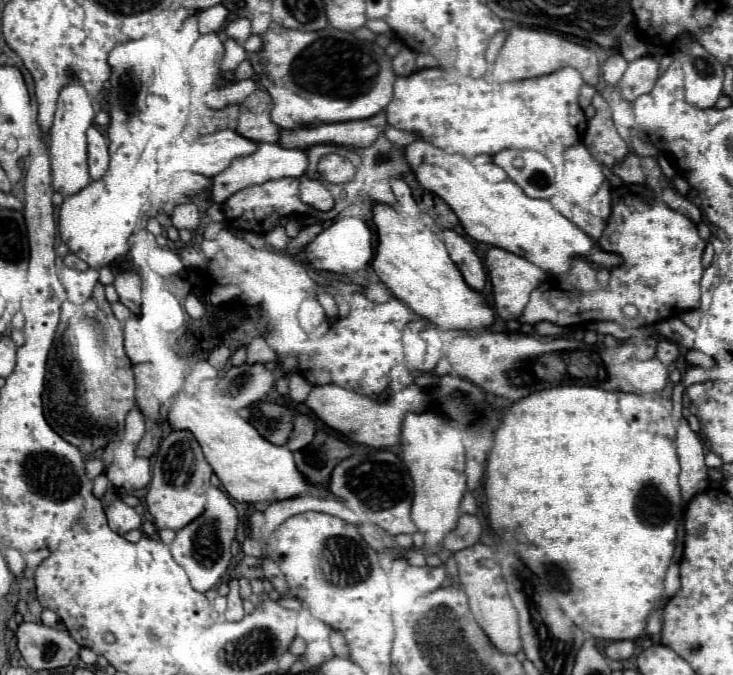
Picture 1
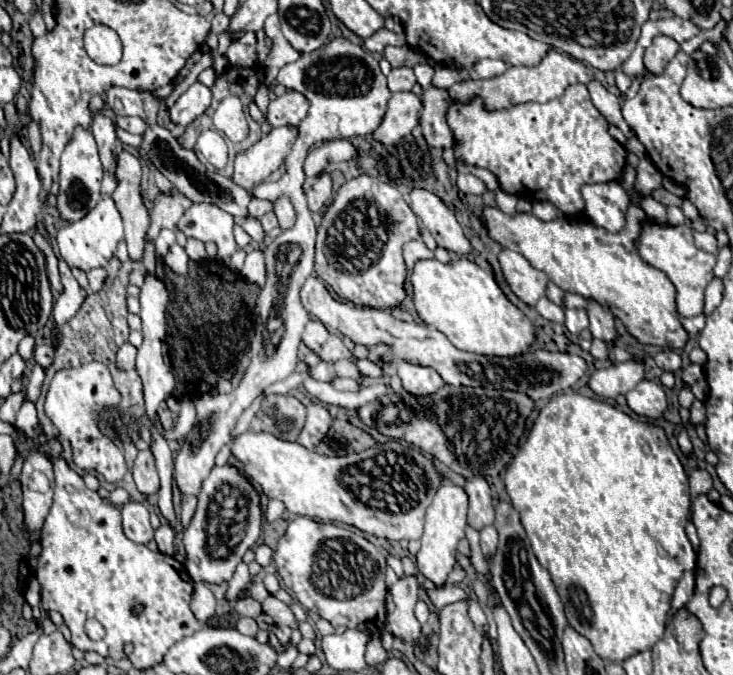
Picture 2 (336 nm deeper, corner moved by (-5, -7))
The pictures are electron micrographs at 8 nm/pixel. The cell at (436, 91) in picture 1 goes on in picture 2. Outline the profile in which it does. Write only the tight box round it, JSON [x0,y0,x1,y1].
[447,84,627,224]

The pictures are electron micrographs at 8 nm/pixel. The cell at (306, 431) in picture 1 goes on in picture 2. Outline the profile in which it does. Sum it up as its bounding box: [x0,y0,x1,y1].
[299,402,331,450]

